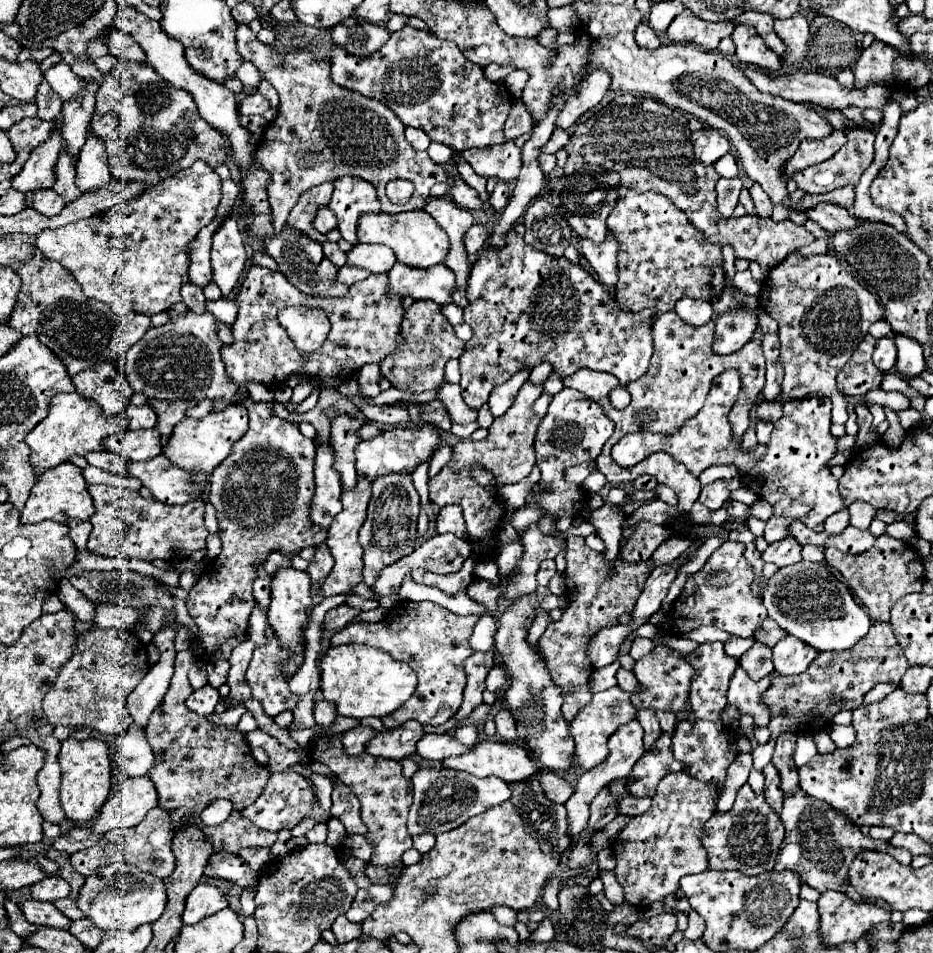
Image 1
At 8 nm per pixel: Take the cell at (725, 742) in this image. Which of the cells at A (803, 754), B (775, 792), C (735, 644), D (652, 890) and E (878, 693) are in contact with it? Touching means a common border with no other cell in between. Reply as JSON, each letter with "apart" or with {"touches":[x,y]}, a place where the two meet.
{"A":"apart","B":"apart","C":{"touches":[727,654]},"D":{"touches":[699,780]},"E":"apart"}

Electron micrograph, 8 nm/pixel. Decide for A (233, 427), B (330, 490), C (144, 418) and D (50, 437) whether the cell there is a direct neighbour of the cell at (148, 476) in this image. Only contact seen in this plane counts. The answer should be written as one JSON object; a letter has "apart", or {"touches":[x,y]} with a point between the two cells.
{"A":{"touches":[175,464]},"B":"apart","C":"apart","D":"apart"}

